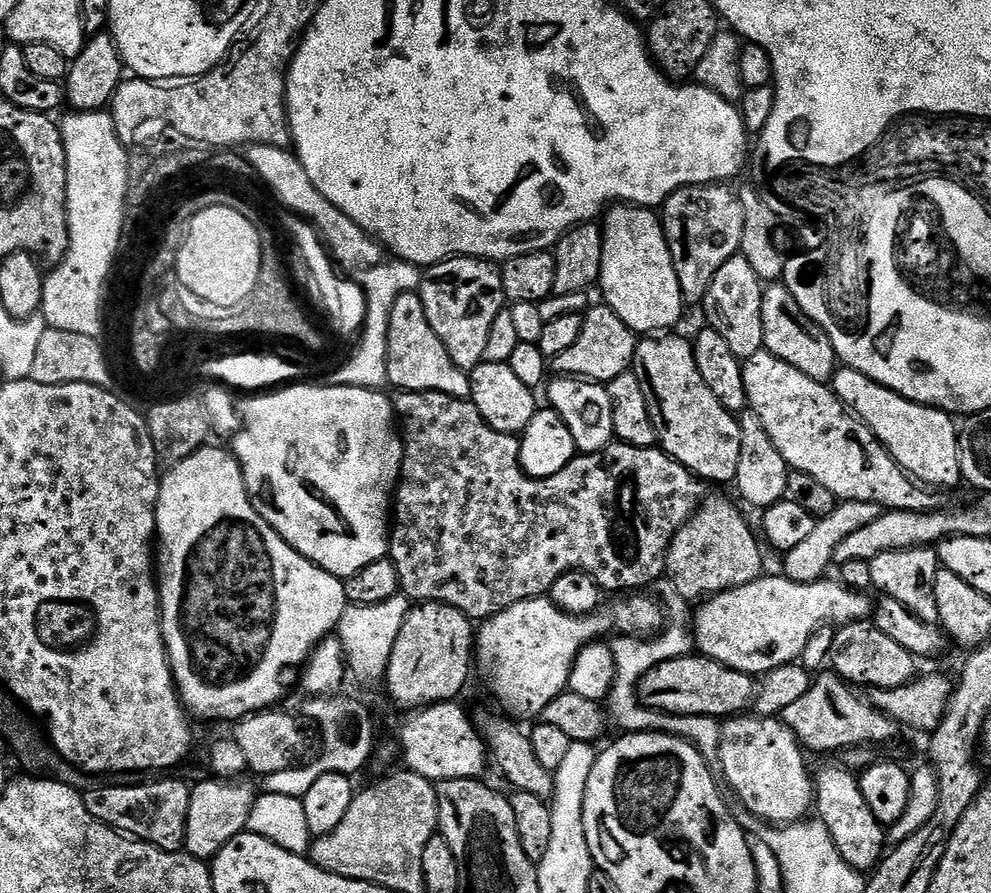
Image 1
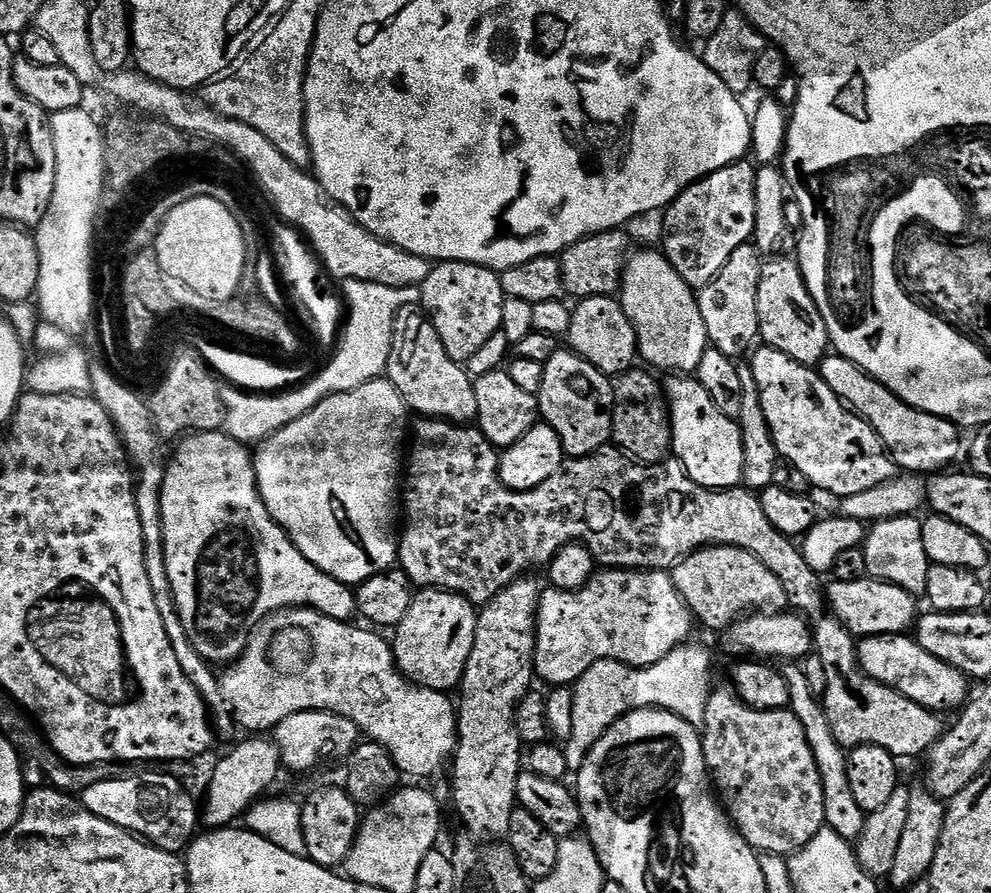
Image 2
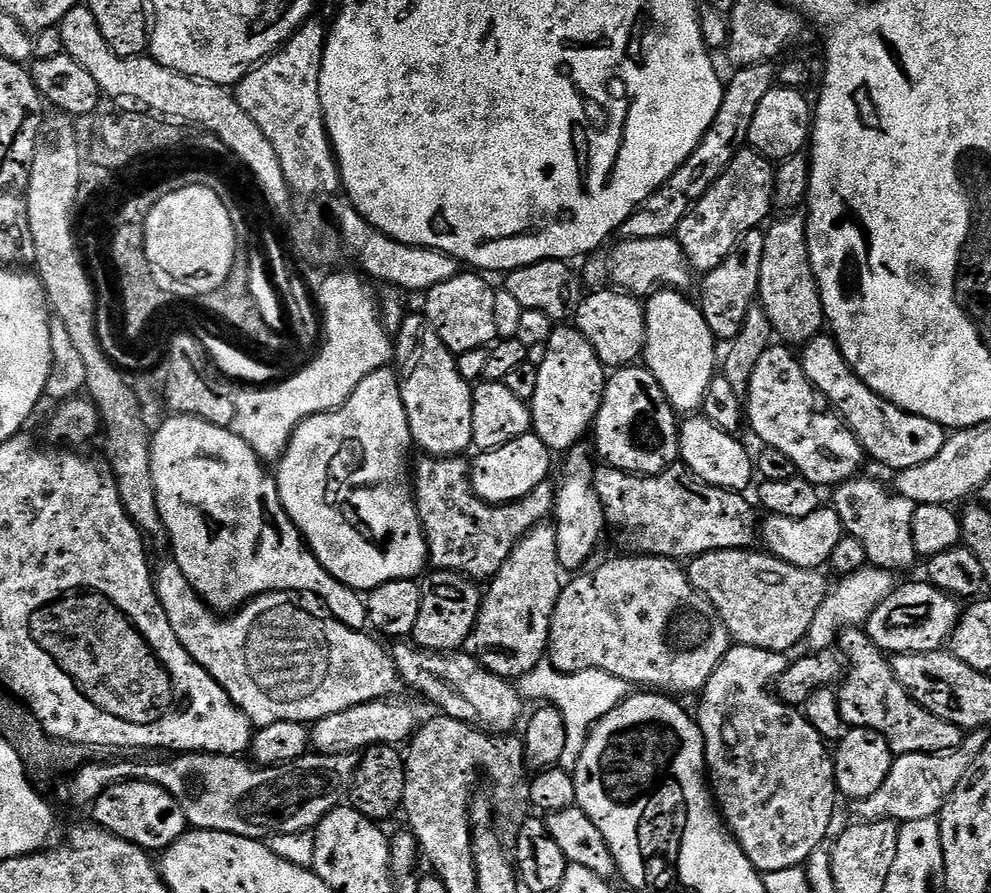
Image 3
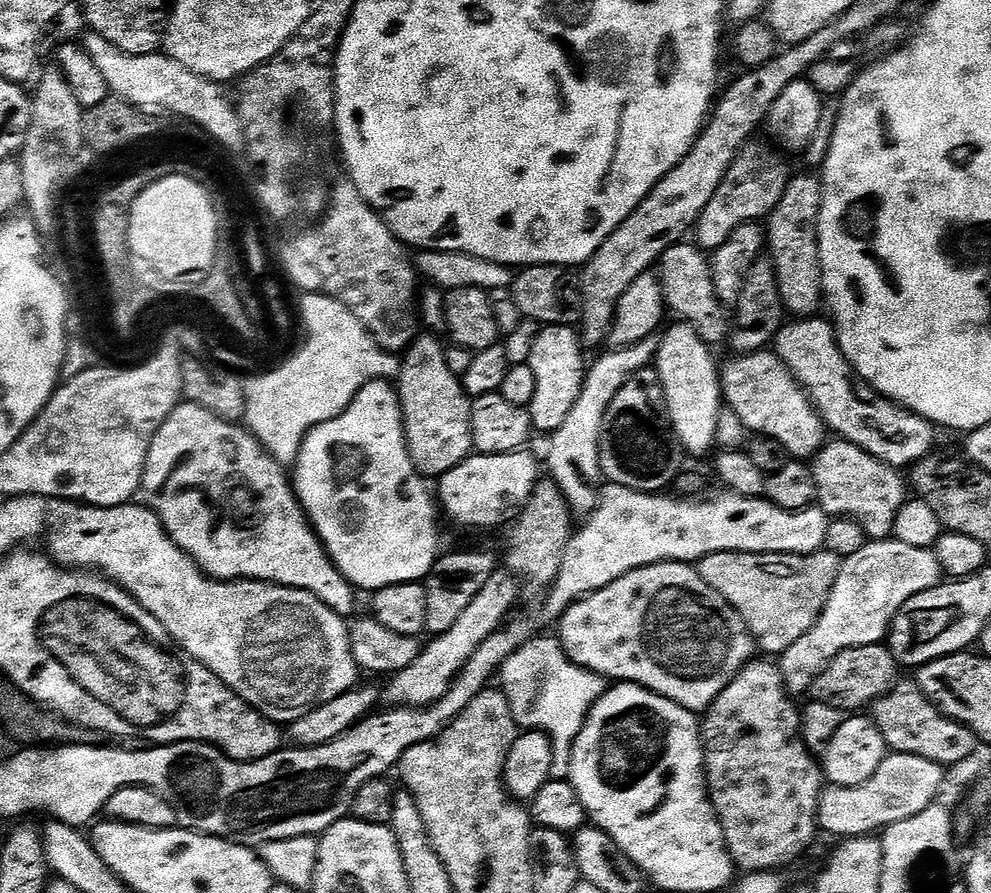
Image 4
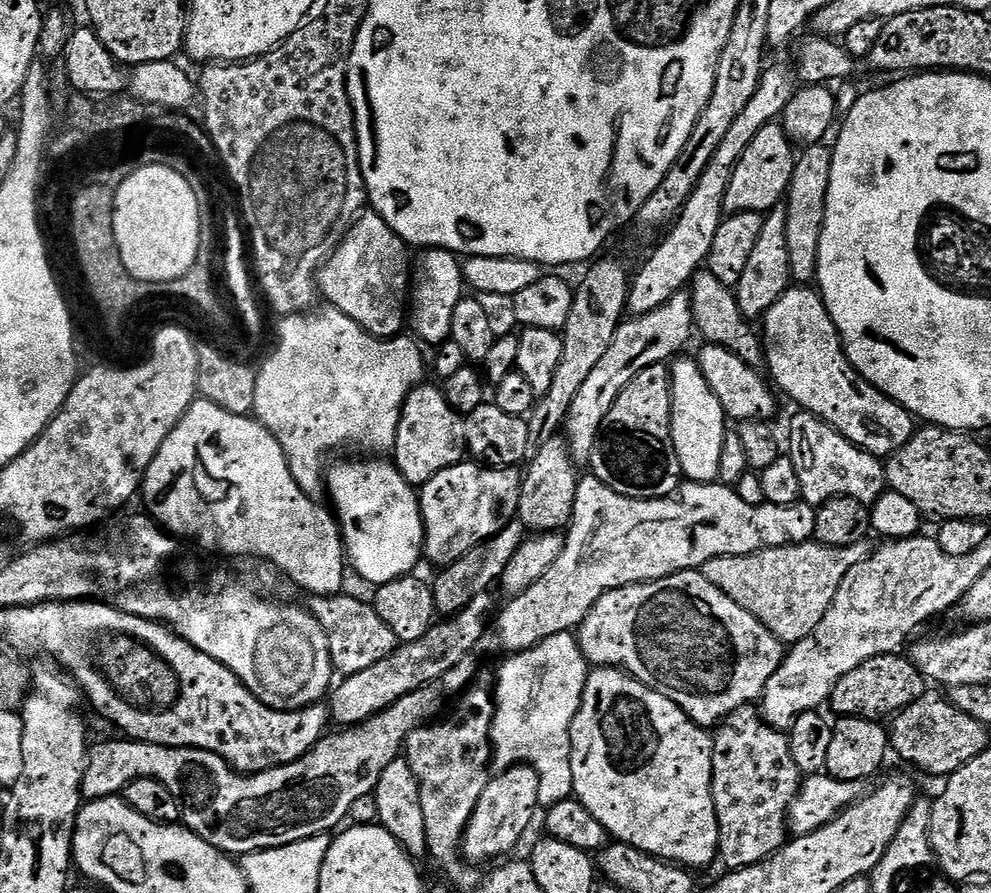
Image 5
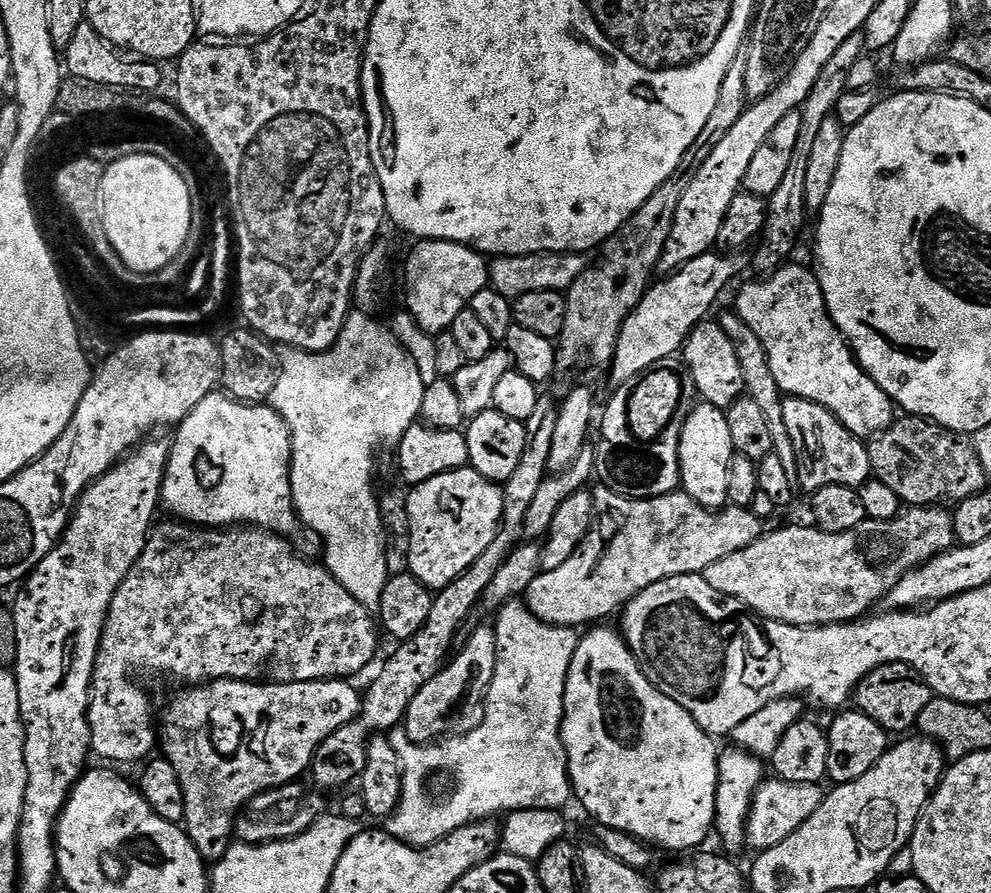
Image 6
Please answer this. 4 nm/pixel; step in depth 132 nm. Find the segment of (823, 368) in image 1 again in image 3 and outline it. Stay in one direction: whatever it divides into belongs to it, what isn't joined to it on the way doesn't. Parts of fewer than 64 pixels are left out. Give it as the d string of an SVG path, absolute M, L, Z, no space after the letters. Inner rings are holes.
M800 214L781 215L784 216L781 220L774 221L775 219L773 219L771 223L767 225L766 231L764 232L766 246L762 249L760 295L758 297L759 307L764 309L766 318L770 320L773 333L775 333L779 339L781 336L781 338L784 339L781 341L788 346L803 346L808 344L815 336L821 335L826 328L820 288L816 285L816 275L812 273L812 263L810 262L810 254L808 253L806 220L803 215L796 215Z

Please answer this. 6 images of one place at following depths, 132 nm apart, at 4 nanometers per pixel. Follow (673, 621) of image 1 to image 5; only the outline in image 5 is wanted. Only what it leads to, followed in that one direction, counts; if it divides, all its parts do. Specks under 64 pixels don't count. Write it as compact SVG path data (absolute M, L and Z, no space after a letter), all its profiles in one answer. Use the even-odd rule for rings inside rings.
M572 632L554 634L538 646L525 652L509 655L496 676L494 699L496 713L492 719L492 763L497 773L513 768L515 764L528 764L538 774L538 798L541 805L557 804L573 795L570 770L570 730L580 709L582 694L586 690L590 665L580 649L580 641Z

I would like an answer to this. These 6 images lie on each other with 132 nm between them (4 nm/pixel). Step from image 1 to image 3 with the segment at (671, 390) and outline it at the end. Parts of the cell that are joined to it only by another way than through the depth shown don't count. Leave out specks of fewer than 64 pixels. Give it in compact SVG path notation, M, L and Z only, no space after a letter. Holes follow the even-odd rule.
M692 414L688 421L680 424L680 460L687 468L703 480L705 484L713 484L716 488L725 488L731 492L747 493L754 480L754 460L744 449L739 435L720 430L714 422L703 414Z

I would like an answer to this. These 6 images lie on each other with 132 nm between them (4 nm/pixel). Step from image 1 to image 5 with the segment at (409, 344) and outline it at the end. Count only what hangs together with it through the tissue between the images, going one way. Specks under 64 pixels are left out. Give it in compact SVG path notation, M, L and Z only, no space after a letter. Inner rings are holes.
M425 382L408 395L400 415L394 449L395 466L408 484L426 485L434 474L442 474L442 470L450 470L450 466L465 463L468 443L464 421L465 417L455 412L444 397L443 387L436 385L435 388L431 382Z

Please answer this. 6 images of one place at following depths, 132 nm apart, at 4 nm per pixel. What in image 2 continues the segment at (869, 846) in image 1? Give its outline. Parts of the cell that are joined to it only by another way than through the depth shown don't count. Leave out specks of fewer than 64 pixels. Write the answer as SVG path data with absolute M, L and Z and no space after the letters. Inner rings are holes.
M784 662L779 665L782 678L786 678L786 686L790 686L790 702L788 708L796 715L798 722L802 722L802 730L806 730L806 742L810 742L810 750L814 750L814 762L818 762L818 774L822 778L822 802L824 803L824 822L827 827L834 830L834 834L842 834L850 842L859 840L866 813L862 806L858 806L858 801L854 798L854 793L850 790L850 774L848 773L848 752L834 738L834 730L830 730L830 718L826 714L821 697L810 690L810 682L806 682L806 674L803 667L796 662Z

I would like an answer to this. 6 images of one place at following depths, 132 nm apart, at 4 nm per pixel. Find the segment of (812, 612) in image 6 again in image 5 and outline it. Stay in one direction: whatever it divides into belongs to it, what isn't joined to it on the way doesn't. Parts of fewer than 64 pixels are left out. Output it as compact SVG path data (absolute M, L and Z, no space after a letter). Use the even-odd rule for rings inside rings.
M815 542L791 544L785 548L764 548L754 554L726 554L710 558L710 562L704 564L702 571L706 582L714 582L714 586L718 586L718 590L722 590L726 598L734 598L734 602L738 602L742 610L754 614L754 618L758 618L758 622L762 622L762 626L766 626L770 634L777 636L781 644L791 646L810 635L818 626L818 622L826 618L826 610L830 610L846 574L850 574L854 566L858 566L870 555L868 547L867 543L841 548Z

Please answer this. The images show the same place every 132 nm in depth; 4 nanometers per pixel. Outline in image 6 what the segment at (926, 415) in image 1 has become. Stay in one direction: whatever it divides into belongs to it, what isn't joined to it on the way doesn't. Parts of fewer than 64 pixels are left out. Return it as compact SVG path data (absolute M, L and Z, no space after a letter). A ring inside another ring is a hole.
M789 262L767 278L756 279L760 280L746 285L737 294L734 311L746 326L750 326L758 342L762 342L770 370L774 374L774 382L778 382L781 393L809 400L830 410L830 414L834 414L834 418L838 418L838 422L842 422L842 426L846 426L846 430L855 436L871 438L879 432L885 432L893 420L897 419L898 409L878 386L878 382L874 382L874 378L870 378L860 367L860 361L849 348L848 341L840 335L828 313L815 271L811 267L799 268L796 262Z

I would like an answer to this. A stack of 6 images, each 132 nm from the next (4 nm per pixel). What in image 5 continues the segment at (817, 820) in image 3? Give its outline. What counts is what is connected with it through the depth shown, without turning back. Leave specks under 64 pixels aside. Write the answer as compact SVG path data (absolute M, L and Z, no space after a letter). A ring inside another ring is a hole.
M755 707L734 710L722 721L712 736L712 797L725 869L760 864L784 847L790 836L788 811L801 783L787 735L771 728Z

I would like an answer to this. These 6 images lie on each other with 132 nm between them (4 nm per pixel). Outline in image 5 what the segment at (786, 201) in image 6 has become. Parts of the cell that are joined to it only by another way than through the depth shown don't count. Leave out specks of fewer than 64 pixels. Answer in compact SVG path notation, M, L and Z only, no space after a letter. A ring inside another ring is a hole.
M777 206L767 213L762 222L762 234L758 243L754 245L742 278L734 289L734 304L742 310L742 314L749 322L759 321L778 302L782 294L786 294L793 287L794 281L790 270L790 245L787 242L788 209Z

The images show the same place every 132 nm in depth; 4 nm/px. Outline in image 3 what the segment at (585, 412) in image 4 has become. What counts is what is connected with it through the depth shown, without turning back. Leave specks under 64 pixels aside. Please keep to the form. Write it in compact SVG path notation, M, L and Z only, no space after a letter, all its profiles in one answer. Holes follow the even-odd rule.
M580 447L569 448L563 457L564 477L560 480L560 488L558 484L555 489L554 527L558 538L558 562L568 574L579 573L585 567L583 564L595 554L606 529L604 507L594 487L594 463L587 450Z

